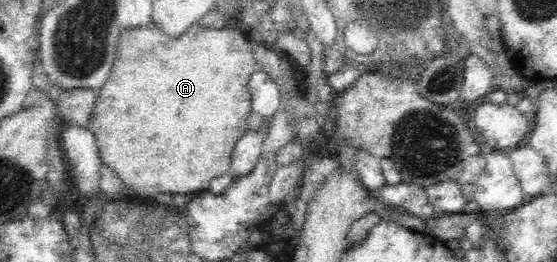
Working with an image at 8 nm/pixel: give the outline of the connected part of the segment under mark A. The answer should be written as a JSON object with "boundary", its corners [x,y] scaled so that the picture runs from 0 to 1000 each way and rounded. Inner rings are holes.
{"boundary":[[[275,80],[266,95],[233,103],[219,118],[208,191],[208,240],[205,263],[194,290],[190,324],[178,340],[178,359],[165,416],[162,496],[169,508],[174,542],[174,569],[181,615],[189,630],[197,630],[205,660],[241,729],[242,752],[276,756],[285,737],[325,740],[373,729],[382,683],[395,668],[413,664],[415,603],[427,531],[443,500],[442,450],[452,427],[451,363],[445,355],[445,309],[452,275],[463,271],[463,248],[451,198],[451,156],[442,141],[436,115],[427,95],[408,95],[402,111],[384,111],[359,103],[345,92],[325,137],[305,141],[291,107]]]}

